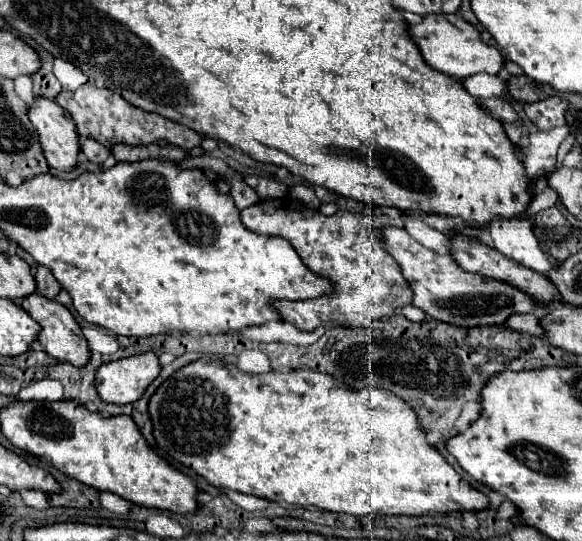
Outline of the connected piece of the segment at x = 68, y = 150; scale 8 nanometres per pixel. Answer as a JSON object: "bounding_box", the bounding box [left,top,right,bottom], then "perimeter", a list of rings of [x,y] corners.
{"bounding_box":[29,97,79,171],"perimeter":[[[39,97],[29,113],[47,163],[59,171],[73,171],[79,155],[79,133],[71,115],[45,97]]]}

